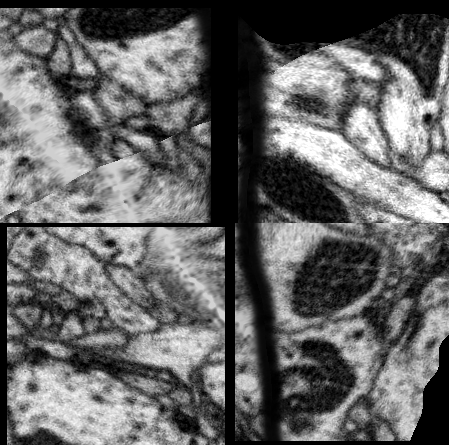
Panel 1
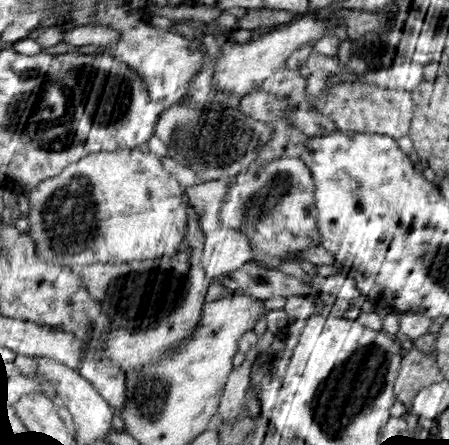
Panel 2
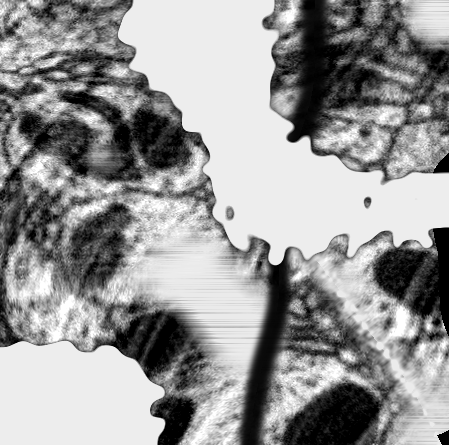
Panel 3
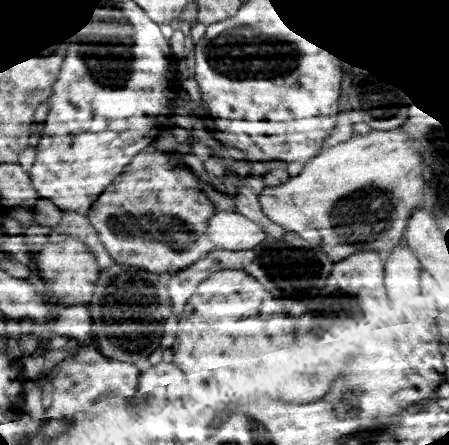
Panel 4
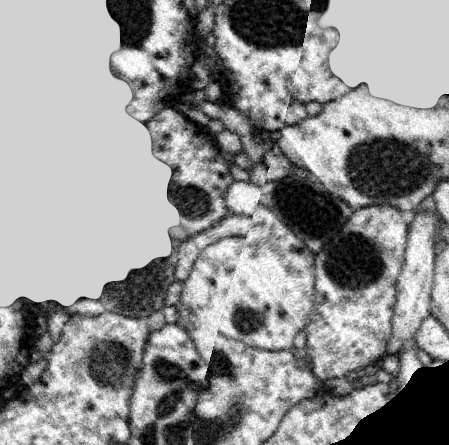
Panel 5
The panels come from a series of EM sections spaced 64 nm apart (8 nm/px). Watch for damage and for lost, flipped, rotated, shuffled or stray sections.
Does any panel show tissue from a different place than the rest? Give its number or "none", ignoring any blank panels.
none

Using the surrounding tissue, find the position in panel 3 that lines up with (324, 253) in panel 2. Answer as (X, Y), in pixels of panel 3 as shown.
(309, 286)

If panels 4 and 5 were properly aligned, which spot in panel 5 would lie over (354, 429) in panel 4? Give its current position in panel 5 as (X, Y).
(306, 387)

